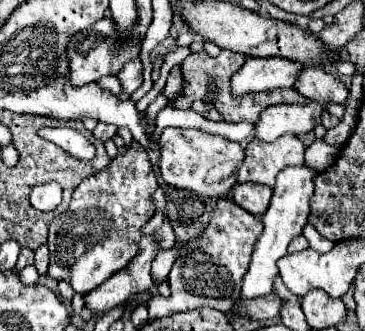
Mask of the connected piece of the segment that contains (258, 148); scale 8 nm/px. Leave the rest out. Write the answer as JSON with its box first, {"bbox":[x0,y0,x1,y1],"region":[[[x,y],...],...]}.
{"bbox":[237,135,303,187],"region":[[[283,135],[273,143],[253,139],[245,147],[245,161],[237,171],[237,181],[253,181],[273,187],[277,175],[285,167],[303,165],[303,153],[303,143],[293,135]]]}

